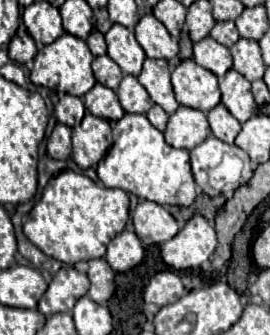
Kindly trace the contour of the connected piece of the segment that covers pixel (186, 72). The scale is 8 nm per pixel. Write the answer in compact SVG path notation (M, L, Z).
M183 60L173 70L171 84L179 104L197 108L201 112L209 112L221 100L217 76L195 64L195 60Z

